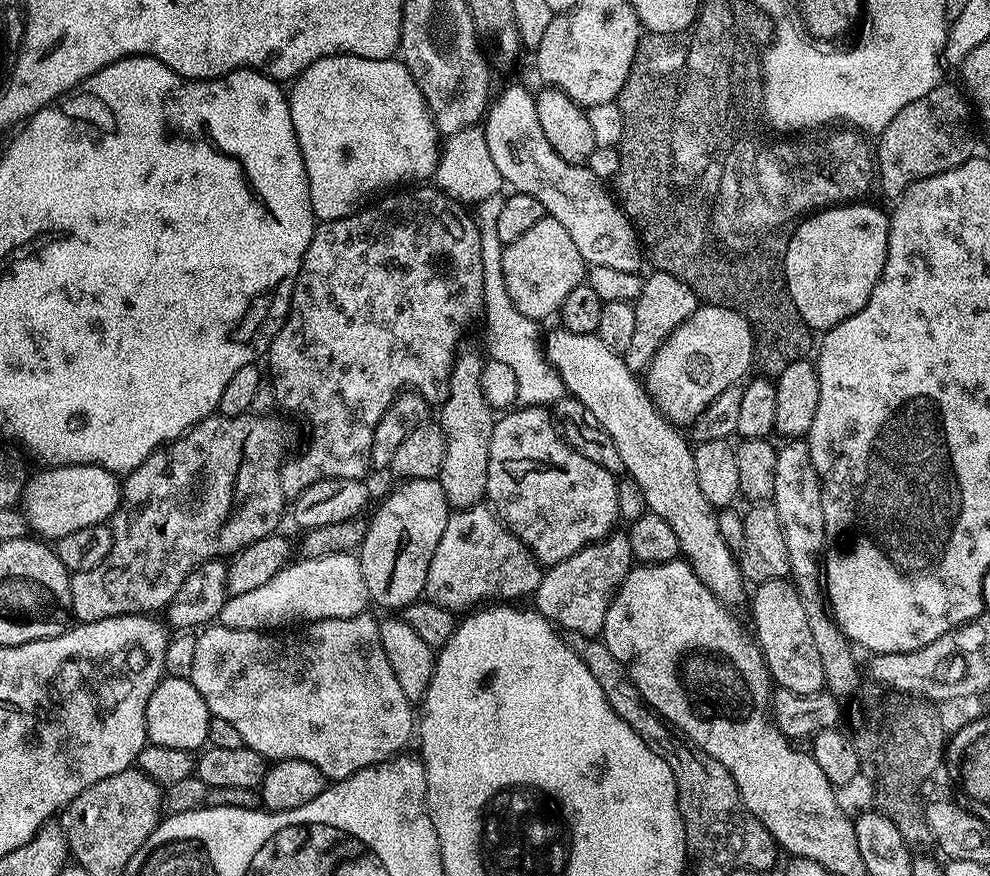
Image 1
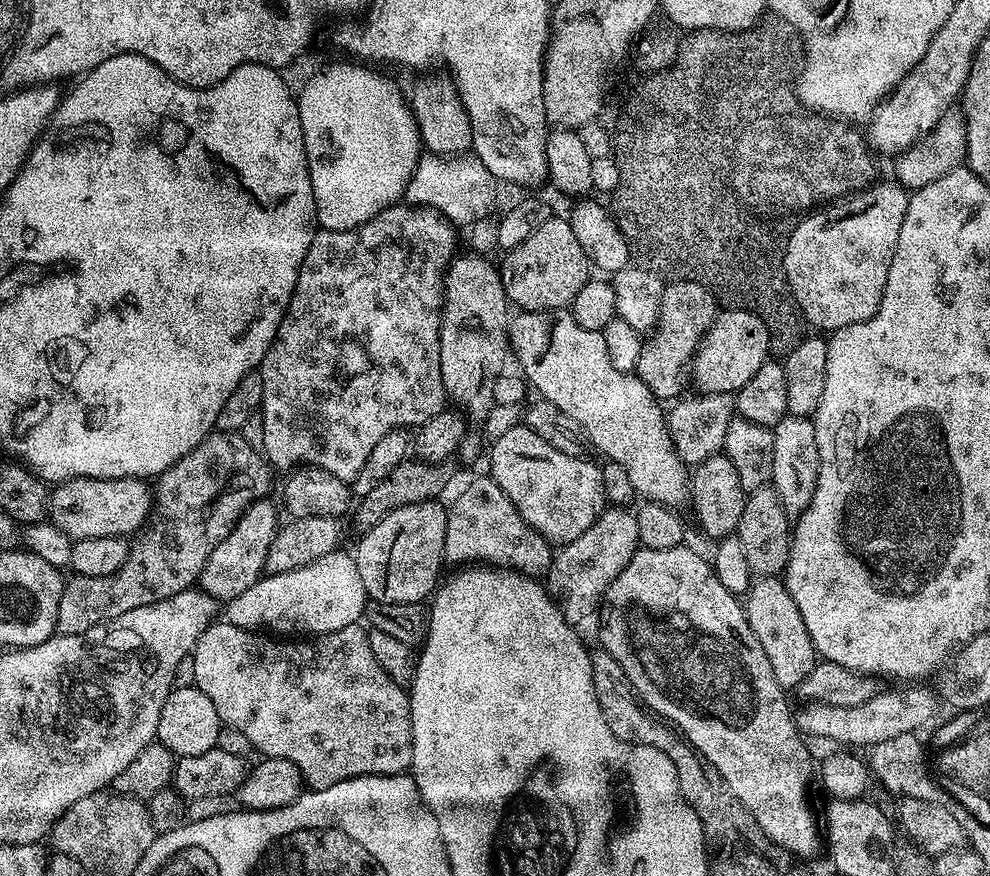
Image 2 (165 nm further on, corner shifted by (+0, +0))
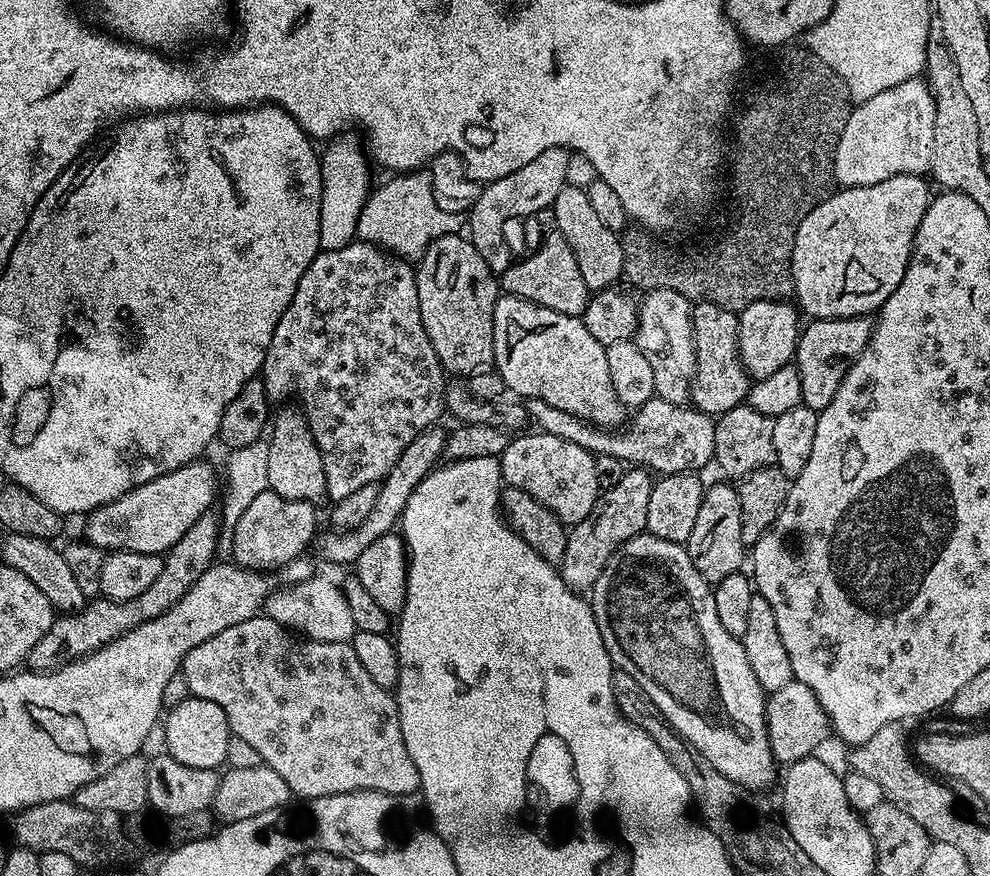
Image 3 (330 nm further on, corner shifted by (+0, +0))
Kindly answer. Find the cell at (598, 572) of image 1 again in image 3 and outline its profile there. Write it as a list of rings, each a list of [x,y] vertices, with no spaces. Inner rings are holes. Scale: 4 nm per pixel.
[[[629,467],[618,486],[610,486],[601,491],[596,509],[586,518],[582,518],[582,522],[571,525],[566,542],[566,554],[562,554],[558,571],[572,592],[591,593],[592,587],[598,582],[602,570],[606,570],[606,562],[610,562],[612,555],[623,544],[630,542],[630,538],[645,531],[646,509],[650,503],[653,483],[653,477],[643,467]]]

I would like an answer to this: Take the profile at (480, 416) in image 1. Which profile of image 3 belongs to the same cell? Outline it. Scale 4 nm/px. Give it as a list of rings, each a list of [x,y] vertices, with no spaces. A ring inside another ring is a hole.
[[[453,234],[432,240],[423,256],[415,265],[416,285],[418,286],[418,310],[422,314],[422,326],[426,326],[426,334],[430,338],[430,346],[440,359],[440,367],[445,373],[461,372],[464,378],[471,377],[481,370],[487,369],[495,361],[494,354],[494,306],[502,295],[497,273],[482,262],[482,254],[472,245],[471,239],[464,234]]]

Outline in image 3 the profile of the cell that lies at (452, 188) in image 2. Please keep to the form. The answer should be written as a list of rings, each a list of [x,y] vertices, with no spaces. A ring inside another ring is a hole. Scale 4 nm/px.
[[[423,171],[396,174],[388,179],[392,180],[386,181],[381,188],[371,189],[367,202],[362,206],[362,214],[356,223],[359,239],[379,242],[404,258],[419,258],[432,240],[461,231],[461,217],[459,220],[454,213],[440,208],[444,206],[432,191],[429,177]]]

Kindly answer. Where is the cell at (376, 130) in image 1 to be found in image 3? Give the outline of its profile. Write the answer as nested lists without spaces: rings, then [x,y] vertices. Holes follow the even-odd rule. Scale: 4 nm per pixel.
[[[338,136],[329,139],[325,143],[329,144],[319,153],[320,173],[322,174],[321,249],[341,248],[352,243],[356,236],[356,223],[362,214],[362,206],[370,195],[370,183],[368,184],[370,160],[361,141],[359,139],[356,141],[352,136]]]

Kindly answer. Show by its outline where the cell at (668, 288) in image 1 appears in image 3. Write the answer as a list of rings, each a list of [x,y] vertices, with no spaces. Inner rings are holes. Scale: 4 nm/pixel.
[[[705,300],[692,304],[692,333],[696,351],[696,369],[690,381],[690,404],[713,418],[745,403],[750,377],[740,361],[740,322],[737,313]]]

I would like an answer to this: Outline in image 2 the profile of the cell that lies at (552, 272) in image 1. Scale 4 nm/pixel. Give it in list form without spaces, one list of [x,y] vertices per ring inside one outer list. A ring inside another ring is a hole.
[[[553,214],[524,242],[505,251],[502,257],[504,257],[504,261],[499,261],[498,264],[502,286],[506,290],[509,301],[517,309],[526,312],[550,312],[554,308],[567,309],[578,294],[578,290],[582,290],[582,286],[590,278],[590,272],[588,272],[590,261],[588,255],[582,250],[582,245],[578,243],[578,238],[574,238],[572,221],[565,217],[563,220],[559,214]]]

